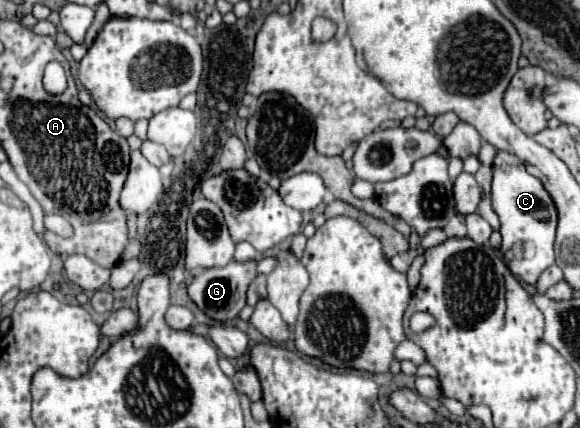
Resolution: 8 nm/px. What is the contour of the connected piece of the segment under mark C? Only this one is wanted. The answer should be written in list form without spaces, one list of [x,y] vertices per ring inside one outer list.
[[[499,151],[493,161],[493,209],[501,221],[503,243],[499,251],[511,273],[529,285],[535,285],[539,275],[555,263],[555,227],[557,227],[557,209],[549,193],[543,189],[541,181],[527,173],[519,157]]]

